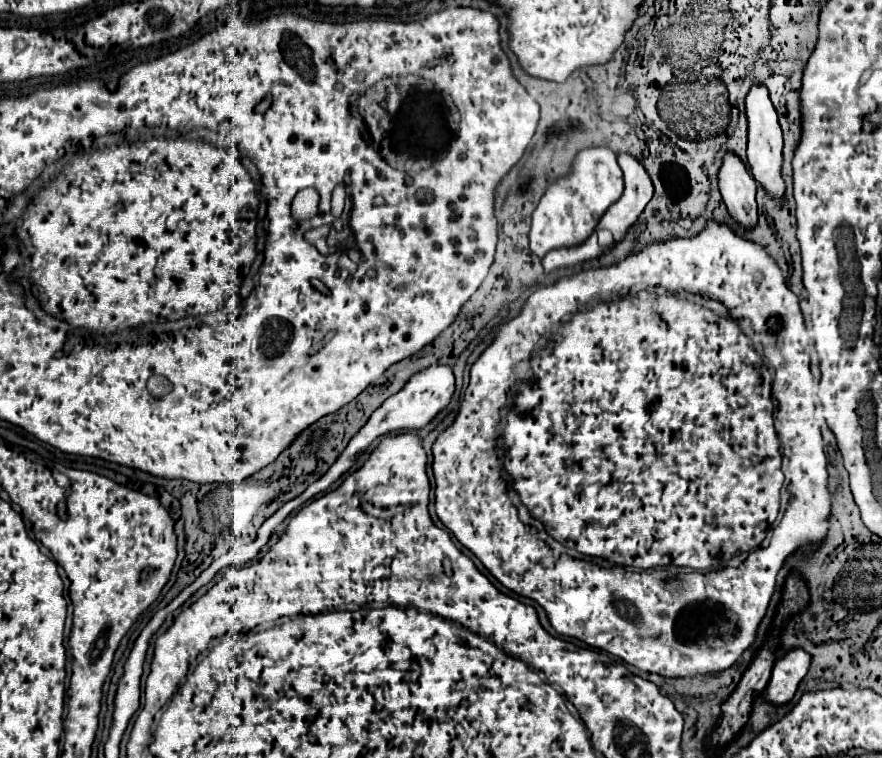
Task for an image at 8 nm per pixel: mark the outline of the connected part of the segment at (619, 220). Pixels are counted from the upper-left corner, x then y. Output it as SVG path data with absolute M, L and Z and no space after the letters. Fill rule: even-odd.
M618 153L618 163L624 171L624 193L622 197L610 205L610 209L602 215L602 221L598 221L598 229L608 229L616 239L620 241L630 225L638 219L638 215L644 211L646 203L652 199L654 185L644 169L644 165L630 153Z

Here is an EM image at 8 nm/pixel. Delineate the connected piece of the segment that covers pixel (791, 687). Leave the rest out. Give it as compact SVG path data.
M794 649L782 661L776 661L768 689L764 689L764 699L776 707L786 705L794 697L798 683L808 671L808 665L810 655L806 655L802 649Z

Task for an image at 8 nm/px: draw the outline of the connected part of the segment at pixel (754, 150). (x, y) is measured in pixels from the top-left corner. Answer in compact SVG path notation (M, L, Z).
M752 85L746 95L746 117L748 117L748 163L754 179L772 195L774 199L784 199L784 179L780 175L782 167L782 129L778 125L776 109L770 101L768 89L764 85Z

